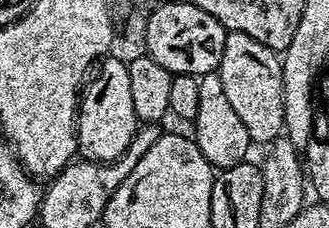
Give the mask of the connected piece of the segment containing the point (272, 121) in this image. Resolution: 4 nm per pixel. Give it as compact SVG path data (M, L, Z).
M227 32L224 54L218 63L218 77L232 110L244 122L255 145L269 146L284 132L284 94L282 93L282 61L279 53L248 38L248 34Z

